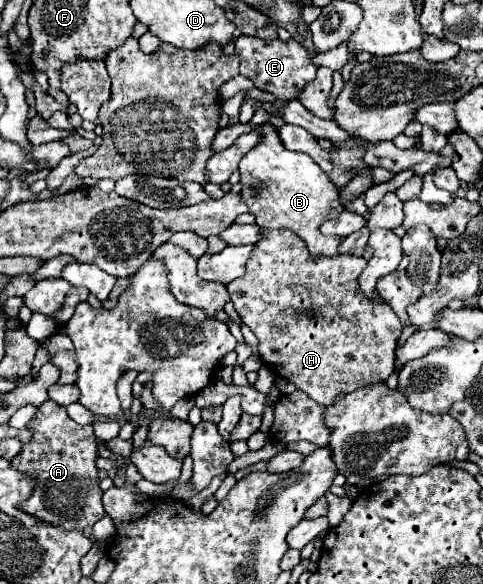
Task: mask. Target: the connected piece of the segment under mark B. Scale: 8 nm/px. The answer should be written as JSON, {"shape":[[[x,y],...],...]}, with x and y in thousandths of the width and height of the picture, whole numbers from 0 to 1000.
{"shape":[[[547,211],[538,217],[538,241],[497,272],[497,313],[501,313],[501,337],[518,358],[518,365],[530,372],[530,382],[538,389],[584,389],[609,396],[617,406],[625,406],[642,426],[646,437],[700,437],[700,420],[708,416],[704,406],[667,406],[658,399],[658,385],[683,372],[700,372],[708,365],[708,354],[700,351],[700,324],[687,317],[679,300],[634,265],[596,259],[580,235],[576,221],[563,211]]]}

